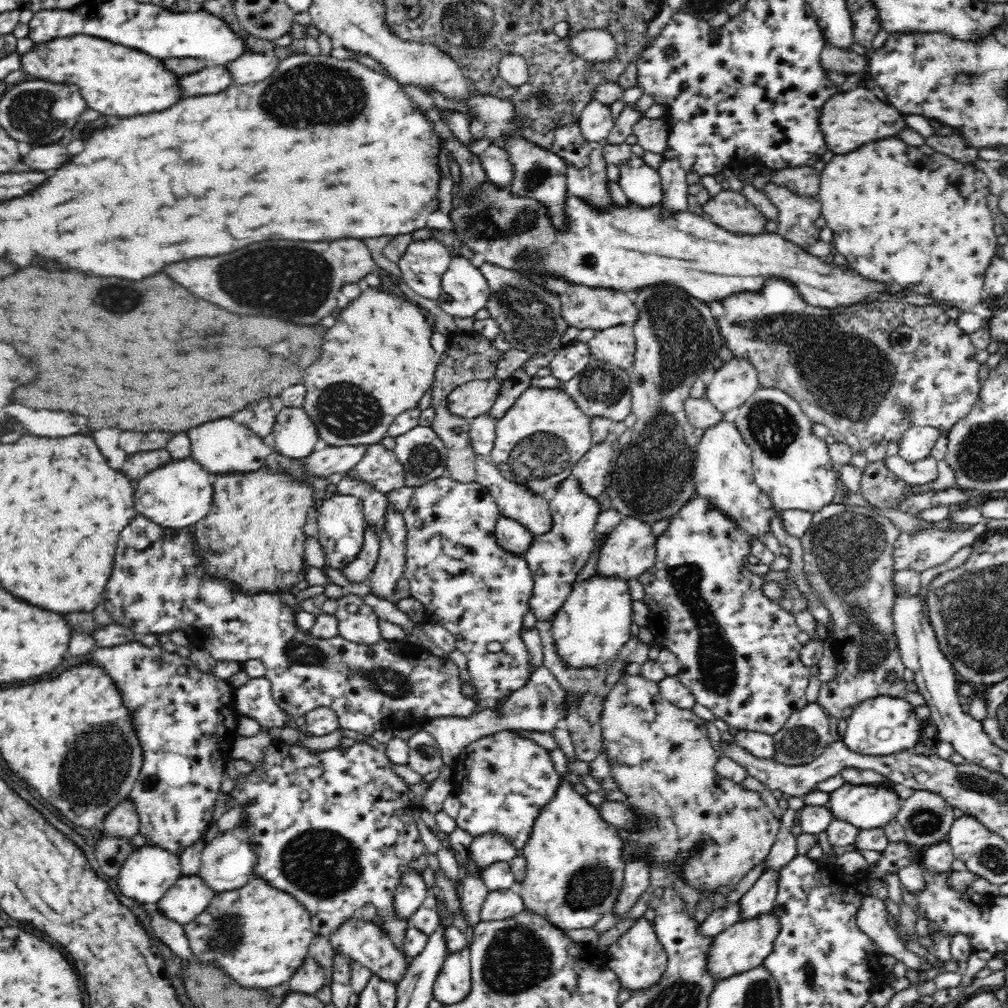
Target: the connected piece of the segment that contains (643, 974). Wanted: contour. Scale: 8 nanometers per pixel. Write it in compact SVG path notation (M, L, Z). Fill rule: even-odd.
M640 917L621 937L606 950L607 967L612 969L620 981L622 989L634 993L645 991L660 982L667 969L667 954L663 944L658 940L654 927L644 917Z

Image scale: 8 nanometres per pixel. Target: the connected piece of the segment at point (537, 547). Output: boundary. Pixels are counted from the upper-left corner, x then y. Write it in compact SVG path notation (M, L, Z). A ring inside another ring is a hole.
M572 474L560 484L554 495L549 498L549 509L552 517L552 528L548 532L544 532L544 534L534 535L530 546L522 555L528 565L528 569L530 569L530 575L534 579L532 596L528 600L528 607L529 612L534 614L537 622L552 622L554 620L563 602L572 592L578 575L584 567L588 566L588 558L596 546L596 519L601 512L600 505L598 505L596 499L586 495L586 493L582 493L578 481L574 480L574 475Z

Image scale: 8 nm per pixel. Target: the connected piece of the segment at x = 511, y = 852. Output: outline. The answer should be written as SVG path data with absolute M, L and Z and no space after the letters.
M487 832L475 836L466 852L474 867L482 872L494 863L510 862L520 851L498 833Z

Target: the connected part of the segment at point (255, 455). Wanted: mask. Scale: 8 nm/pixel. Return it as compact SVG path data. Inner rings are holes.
M220 418L188 430L190 458L210 474L253 473L266 465L266 458L274 454L271 443L254 434L246 426L236 424L232 418Z

